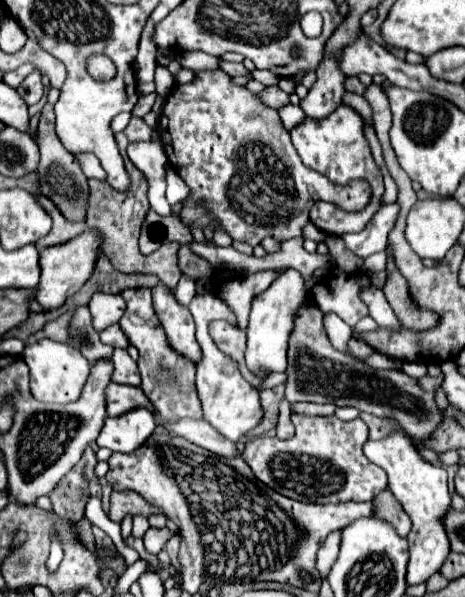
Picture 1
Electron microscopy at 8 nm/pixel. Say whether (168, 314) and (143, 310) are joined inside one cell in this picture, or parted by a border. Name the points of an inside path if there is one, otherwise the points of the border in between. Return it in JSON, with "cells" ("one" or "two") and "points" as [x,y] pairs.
{"cells":"two","points":[[151,289],[155,312],[167,333],[171,346],[177,352],[192,360],[196,365]]}

